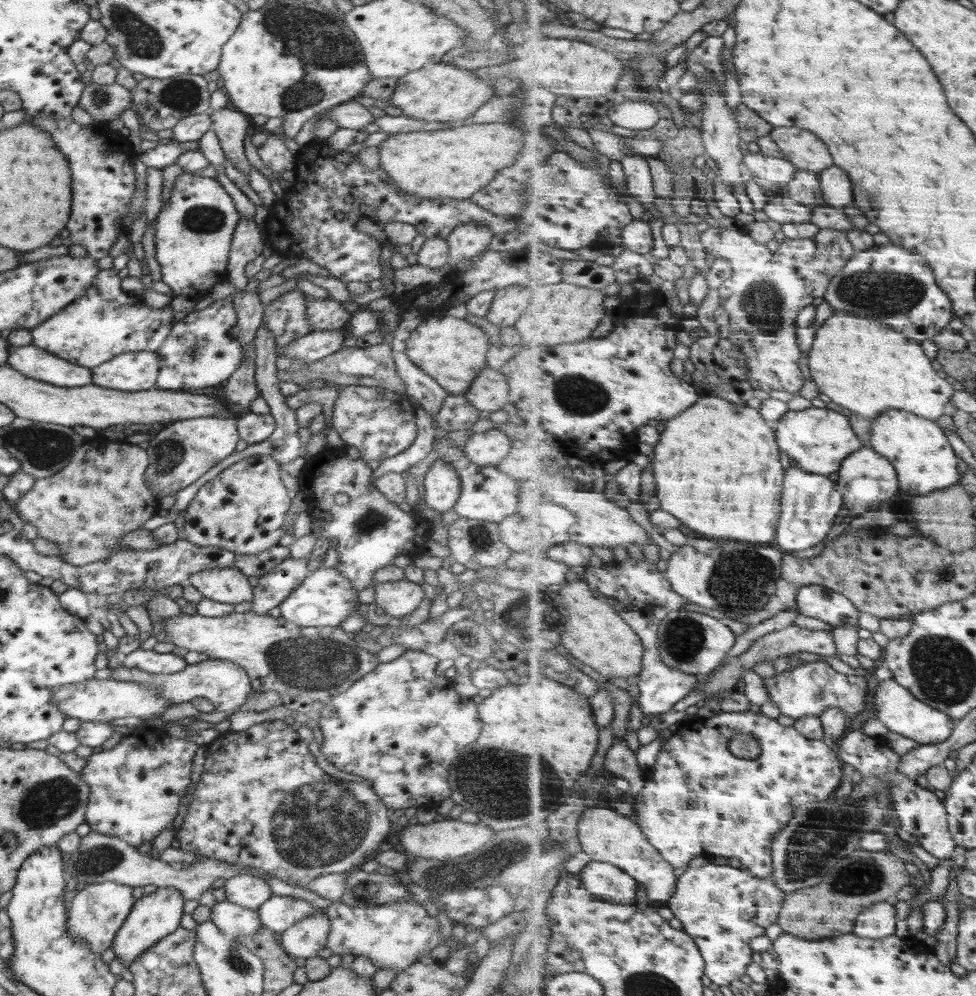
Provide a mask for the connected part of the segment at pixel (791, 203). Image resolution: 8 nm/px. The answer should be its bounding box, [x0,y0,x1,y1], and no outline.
[763,194,814,226]

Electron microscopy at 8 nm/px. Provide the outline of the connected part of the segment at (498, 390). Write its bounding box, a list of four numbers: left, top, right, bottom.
[463,366,509,412]

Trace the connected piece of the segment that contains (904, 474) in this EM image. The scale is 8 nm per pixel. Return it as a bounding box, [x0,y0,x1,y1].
[871,409,960,497]

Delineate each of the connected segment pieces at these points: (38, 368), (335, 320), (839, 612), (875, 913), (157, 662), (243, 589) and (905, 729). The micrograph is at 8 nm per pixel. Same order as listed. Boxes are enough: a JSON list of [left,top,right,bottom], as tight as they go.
[[8,344,92,388],[306,296,350,330],[797,586,862,628],[854,902,898,938],[125,648,187,674],[189,567,253,605],[875,678,958,745]]

